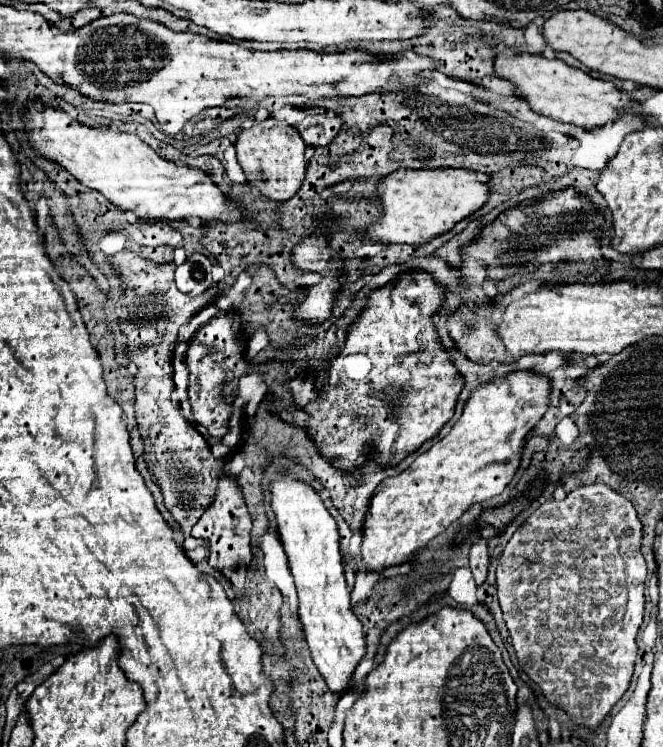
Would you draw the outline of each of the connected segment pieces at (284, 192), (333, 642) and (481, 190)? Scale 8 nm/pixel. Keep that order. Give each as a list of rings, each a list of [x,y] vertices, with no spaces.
[[[279,121],[279,125],[253,125],[253,129],[241,131],[239,141],[235,143],[237,161],[247,175],[249,185],[273,201],[287,201],[299,191],[307,169],[305,147],[299,131],[283,121]]]
[[[285,471],[279,473],[277,481],[273,481],[271,493],[271,507],[277,517],[281,543],[295,577],[299,619],[303,623],[305,641],[327,687],[333,693],[343,695],[351,689],[351,677],[367,653],[367,643],[363,625],[351,609],[351,595],[345,583],[335,519],[329,515],[321,497],[309,483],[295,481]]]
[[[399,169],[379,183],[383,213],[379,223],[367,229],[367,237],[377,243],[423,245],[447,231],[459,221],[479,211],[489,199],[489,187],[477,179],[475,171],[465,169]]]

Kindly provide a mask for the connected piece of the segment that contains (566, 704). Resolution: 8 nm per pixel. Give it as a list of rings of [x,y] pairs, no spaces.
[[[585,485],[579,487],[575,491],[571,491],[559,505],[549,505],[543,503],[511,537],[511,541],[507,543],[507,547],[503,549],[501,557],[499,557],[499,565],[497,565],[497,597],[499,597],[499,605],[503,609],[503,619],[507,623],[509,635],[511,635],[511,643],[515,647],[517,653],[517,661],[521,665],[521,669],[529,675],[529,679],[541,687],[545,699],[565,711],[575,725],[579,727],[587,727],[591,731],[595,731],[601,721],[611,713],[613,705],[623,697],[623,693],[629,689],[631,683],[631,675],[633,675],[633,667],[635,667],[635,659],[637,659],[637,631],[641,627],[643,621],[643,589],[645,589],[645,579],[647,579],[647,565],[645,559],[641,555],[641,521],[635,513],[633,503],[615,493],[611,487],[607,485]]]

